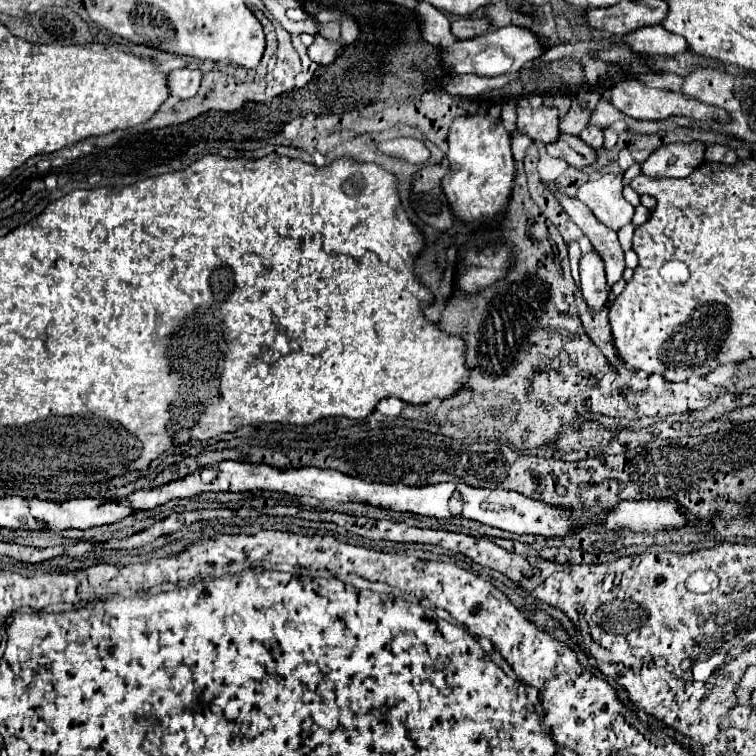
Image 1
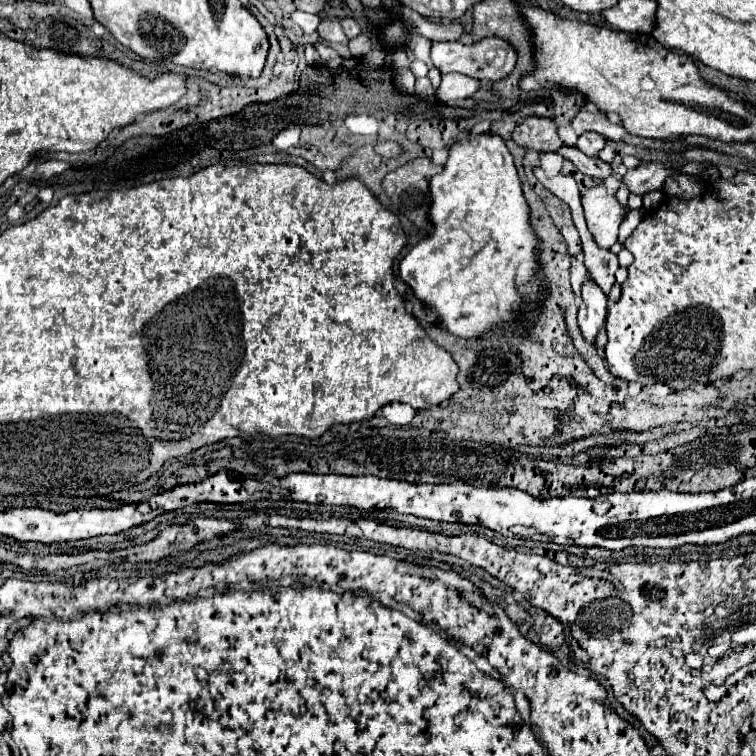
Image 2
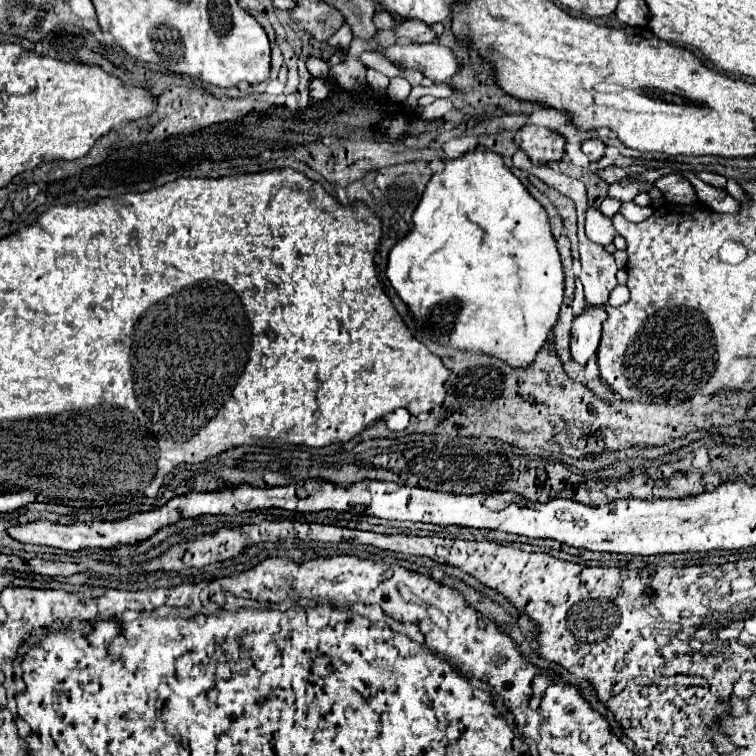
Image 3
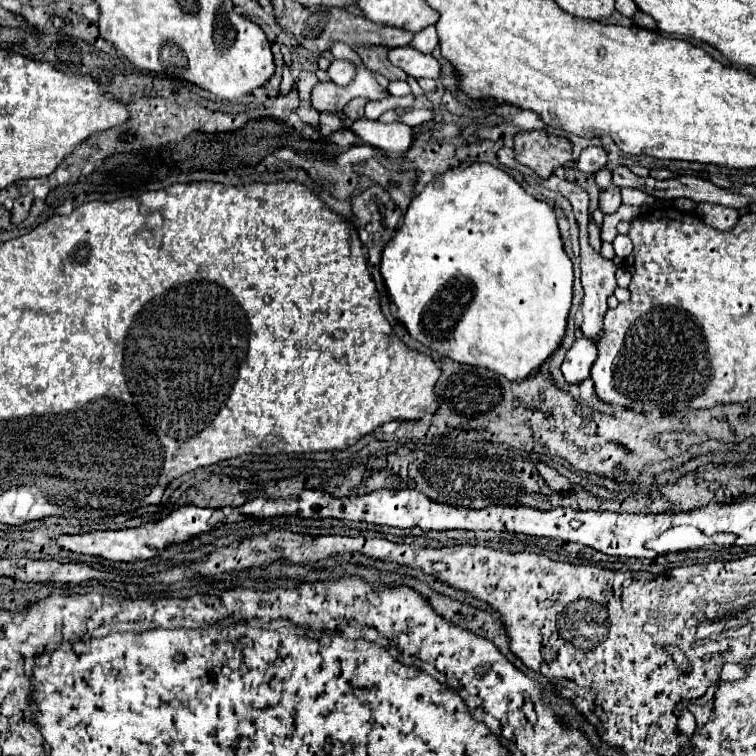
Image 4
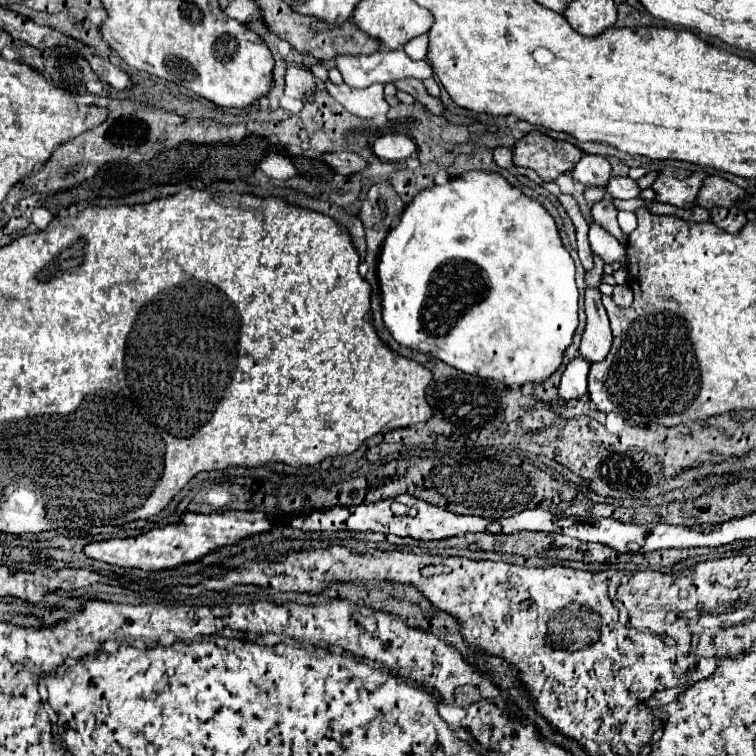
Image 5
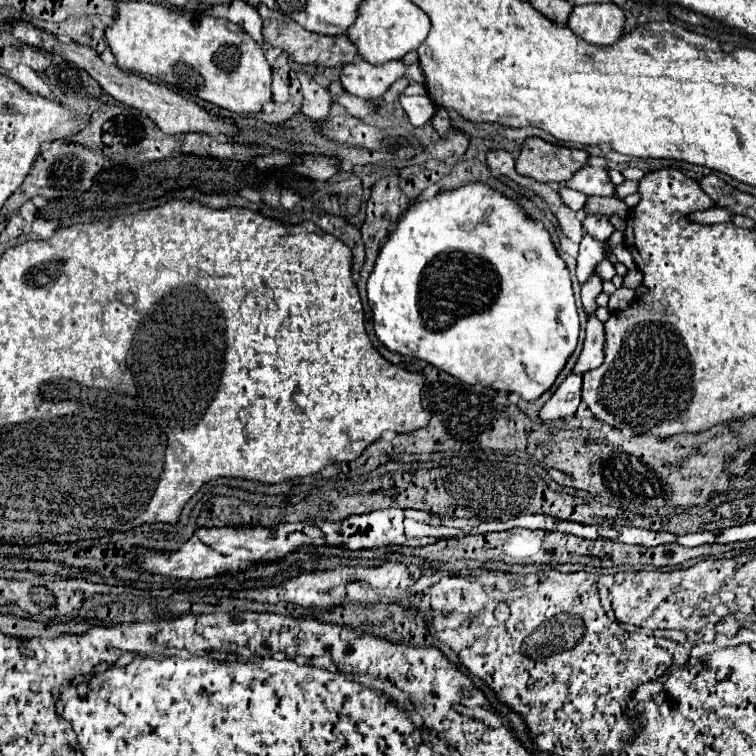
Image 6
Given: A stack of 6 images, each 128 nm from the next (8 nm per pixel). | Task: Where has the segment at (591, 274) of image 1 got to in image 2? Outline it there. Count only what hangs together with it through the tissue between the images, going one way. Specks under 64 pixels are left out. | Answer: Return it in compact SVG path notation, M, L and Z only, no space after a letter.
M590 278L582 284L582 304L578 310L578 326L582 330L582 336L588 342L594 342L598 336L598 330L604 326L606 320L606 294L592 284Z

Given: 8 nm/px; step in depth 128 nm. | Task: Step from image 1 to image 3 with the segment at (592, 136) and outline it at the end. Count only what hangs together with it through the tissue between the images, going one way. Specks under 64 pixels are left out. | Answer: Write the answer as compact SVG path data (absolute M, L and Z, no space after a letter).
M588 138L582 142L582 152L588 156L590 162L598 162L604 154L604 144L600 138Z

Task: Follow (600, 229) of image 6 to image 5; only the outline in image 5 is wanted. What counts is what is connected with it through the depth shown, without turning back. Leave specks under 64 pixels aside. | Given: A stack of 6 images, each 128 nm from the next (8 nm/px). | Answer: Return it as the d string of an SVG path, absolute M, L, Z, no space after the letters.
M600 200L600 202L596 202L592 206L592 218L594 218L594 222L598 222L604 230L608 230L618 240L626 240L626 236L618 228L616 214L618 214L618 210L614 206L614 200Z

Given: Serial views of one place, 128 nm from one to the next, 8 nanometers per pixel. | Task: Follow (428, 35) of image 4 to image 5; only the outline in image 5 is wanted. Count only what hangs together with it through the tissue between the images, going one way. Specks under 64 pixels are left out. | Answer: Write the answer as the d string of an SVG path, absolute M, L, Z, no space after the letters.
M428 34L418 36L416 40L408 42L408 44L404 46L404 50L406 50L406 54L408 54L412 60L424 60L424 58L426 58L426 50L428 50Z

